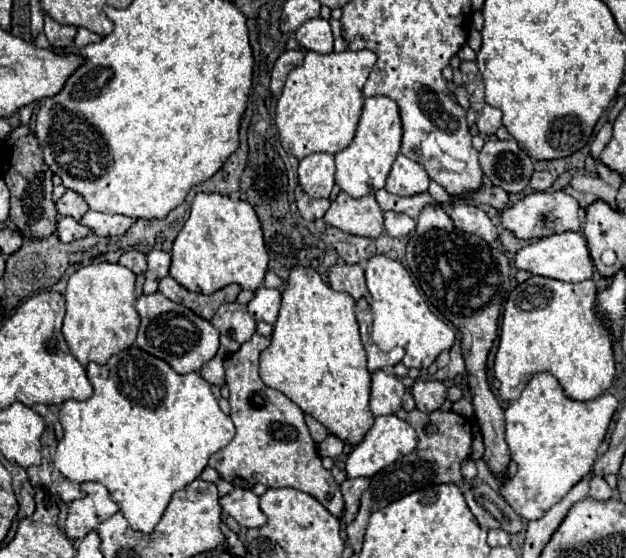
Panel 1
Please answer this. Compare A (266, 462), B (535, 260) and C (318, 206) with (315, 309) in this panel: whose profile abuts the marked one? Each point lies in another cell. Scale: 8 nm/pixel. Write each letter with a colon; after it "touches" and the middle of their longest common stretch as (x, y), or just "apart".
A: touches (273, 387)
B: apart
C: apart

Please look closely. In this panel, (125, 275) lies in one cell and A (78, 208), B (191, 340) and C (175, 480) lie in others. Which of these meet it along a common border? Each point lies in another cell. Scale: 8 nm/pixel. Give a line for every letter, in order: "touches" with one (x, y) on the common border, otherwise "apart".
A: apart
B: touches (140, 321)
C: touches (109, 358)

